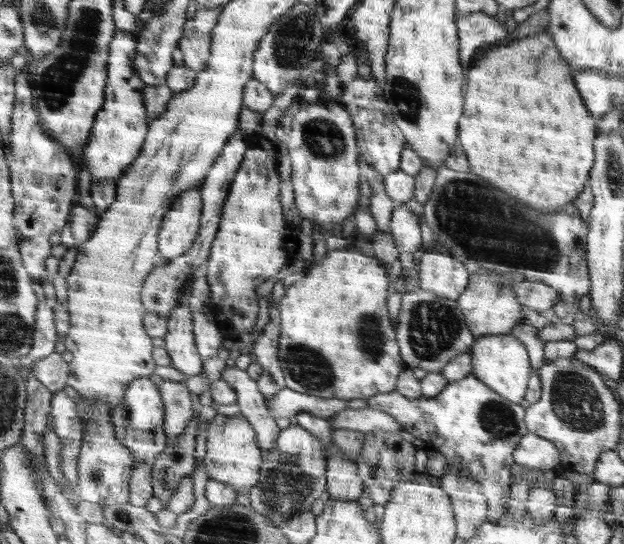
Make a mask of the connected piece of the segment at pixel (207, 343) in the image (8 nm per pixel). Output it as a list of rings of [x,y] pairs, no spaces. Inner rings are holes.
[[[198,309],[193,311],[193,337],[203,361],[218,354],[223,339],[222,331],[213,319]]]

